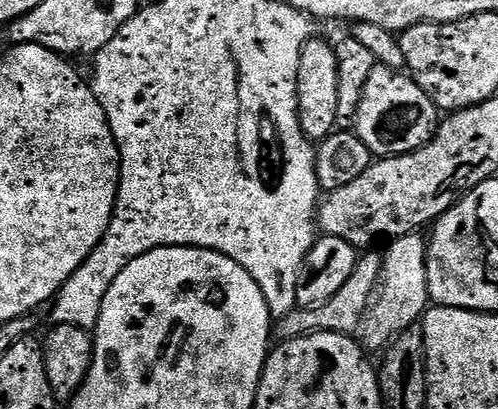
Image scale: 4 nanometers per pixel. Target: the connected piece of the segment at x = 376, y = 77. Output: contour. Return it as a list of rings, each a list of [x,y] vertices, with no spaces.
[[[375,64],[364,87],[364,99],[360,99],[360,111],[353,127],[353,132],[358,134],[370,154],[379,159],[415,152],[434,137],[439,124],[438,106],[413,77],[397,69],[389,69],[387,65]]]

